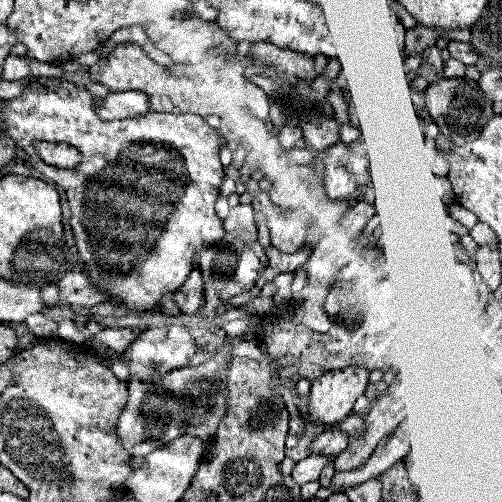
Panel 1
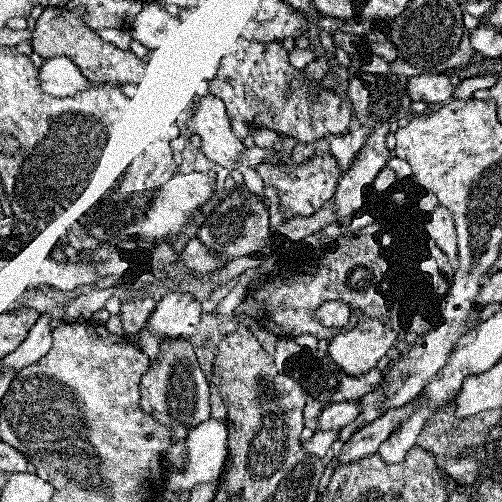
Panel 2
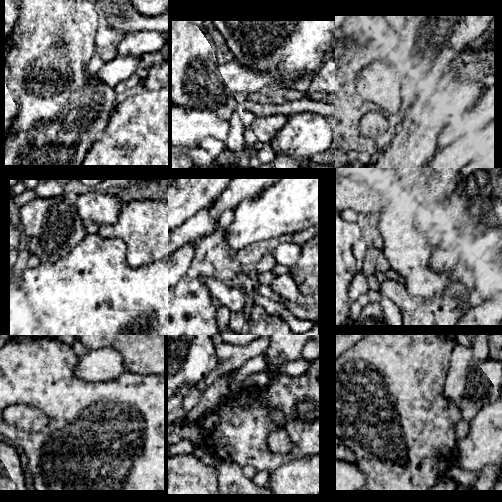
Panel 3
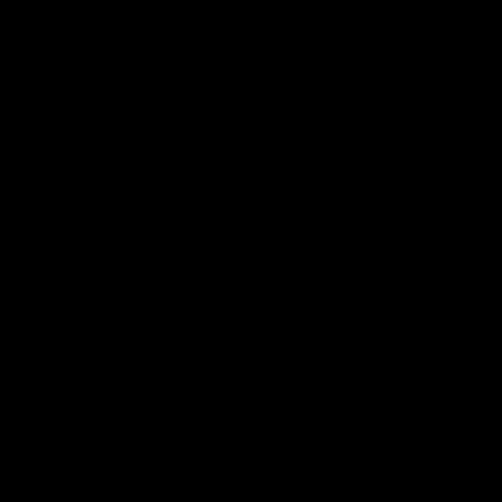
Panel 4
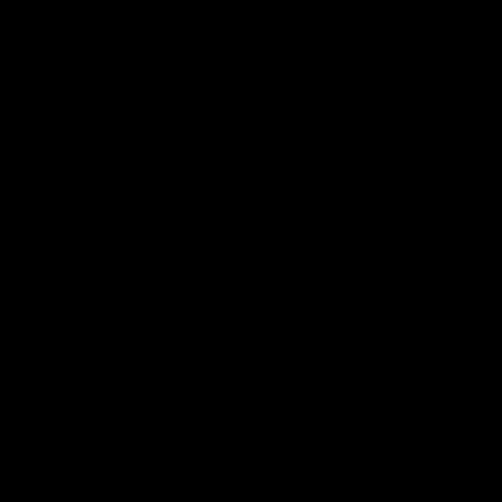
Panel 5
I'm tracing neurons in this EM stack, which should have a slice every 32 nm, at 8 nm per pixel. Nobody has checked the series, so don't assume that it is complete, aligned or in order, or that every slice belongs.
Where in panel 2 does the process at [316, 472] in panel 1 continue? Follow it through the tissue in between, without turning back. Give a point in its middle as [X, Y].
[320, 444]

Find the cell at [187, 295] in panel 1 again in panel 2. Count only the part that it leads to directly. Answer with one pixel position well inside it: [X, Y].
[197, 257]

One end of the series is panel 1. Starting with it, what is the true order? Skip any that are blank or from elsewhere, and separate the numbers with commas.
1, 3, 2

